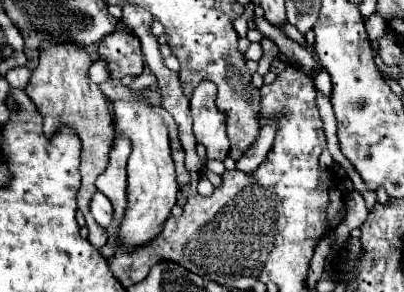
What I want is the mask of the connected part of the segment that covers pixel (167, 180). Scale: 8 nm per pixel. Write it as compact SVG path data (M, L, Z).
M109 79L101 83L101 91L109 101L113 101L117 131L129 137L133 143L133 153L127 163L127 209L125 219L115 233L115 239L127 249L137 249L145 243L151 243L161 233L163 223L171 217L171 209L177 197L177 181L167 127L155 111L155 105L137 99L133 91L129 91L119 79Z

